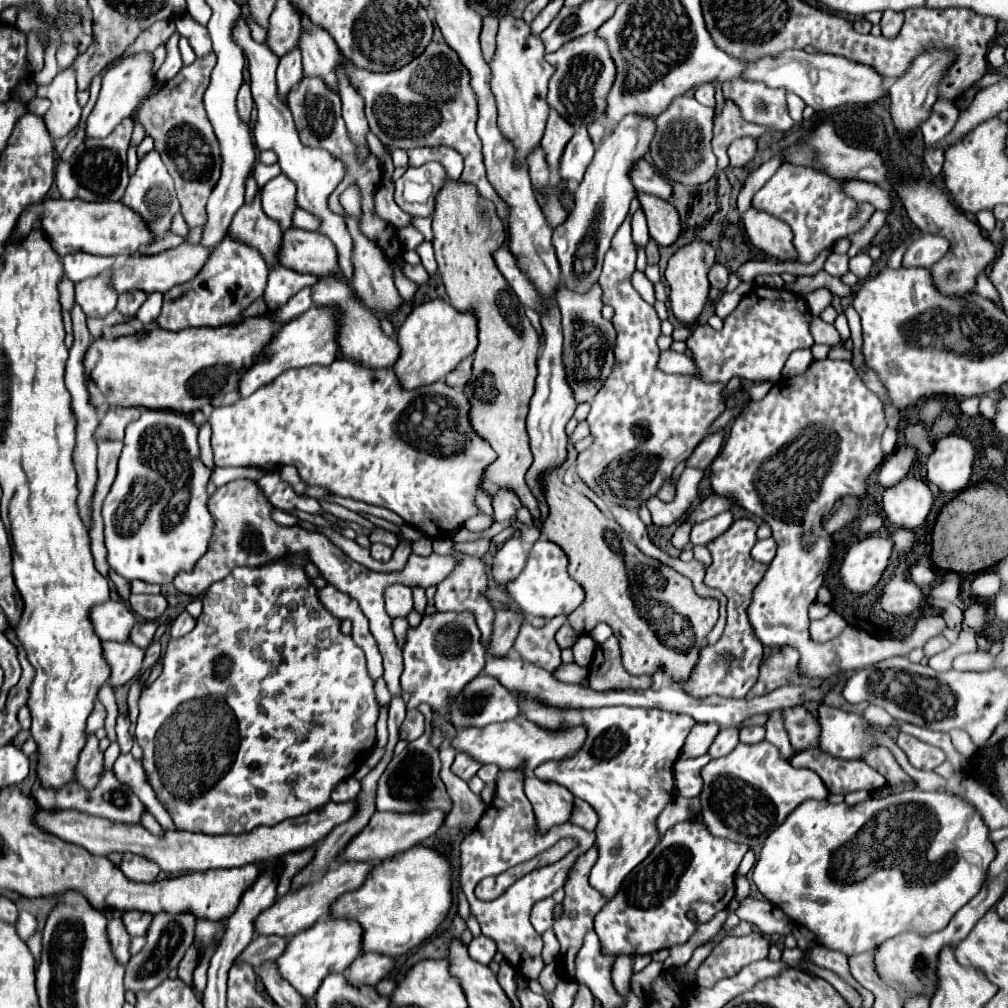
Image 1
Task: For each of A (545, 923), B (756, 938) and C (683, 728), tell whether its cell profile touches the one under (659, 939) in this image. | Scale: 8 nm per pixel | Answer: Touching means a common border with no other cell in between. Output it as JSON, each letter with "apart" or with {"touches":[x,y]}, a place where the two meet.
{"A":"apart","B":"apart","C":{"touches":[634,868]}}

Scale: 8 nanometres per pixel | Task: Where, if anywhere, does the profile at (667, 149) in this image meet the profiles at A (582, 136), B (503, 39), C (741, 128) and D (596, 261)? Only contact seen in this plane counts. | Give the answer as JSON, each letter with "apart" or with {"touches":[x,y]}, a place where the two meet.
{"A":"apart","B":"apart","C":{"touches":[711,144]},"D":{"touches":[654,135]}}

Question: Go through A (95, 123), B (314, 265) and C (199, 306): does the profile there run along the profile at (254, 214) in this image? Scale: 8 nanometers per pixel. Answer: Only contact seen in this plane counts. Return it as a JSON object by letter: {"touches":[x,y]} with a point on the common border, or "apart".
{"A":"apart","B":{"touches":[279,248]},"C":{"touches":[250,245]}}

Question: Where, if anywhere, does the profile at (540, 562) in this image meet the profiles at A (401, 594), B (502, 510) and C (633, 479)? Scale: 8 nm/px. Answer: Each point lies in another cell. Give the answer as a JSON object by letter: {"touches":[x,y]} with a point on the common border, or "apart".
{"A":"apart","B":"apart","C":"apart"}

